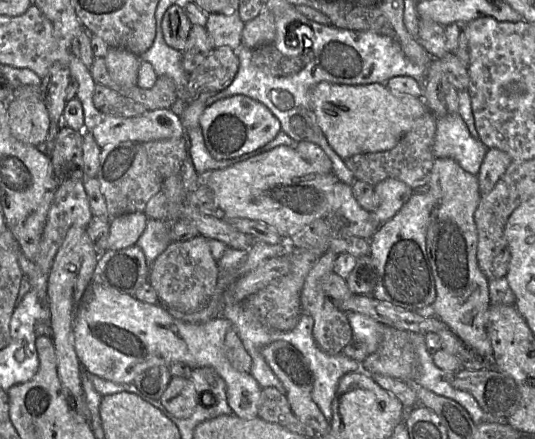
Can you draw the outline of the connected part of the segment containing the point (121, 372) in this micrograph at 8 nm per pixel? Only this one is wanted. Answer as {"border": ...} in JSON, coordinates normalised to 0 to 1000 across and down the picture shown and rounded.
{"border":[[[174,642],[142,695],[136,733],[138,786],[151,831],[168,850],[196,866],[222,875],[249,875],[256,854],[288,834],[318,834],[340,825],[357,838],[398,838],[424,875],[426,918],[436,943],[454,954],[482,950],[490,882],[465,847],[439,841],[421,804],[421,765],[434,747],[434,733],[419,720],[398,724],[379,736],[359,736],[327,724],[307,695],[277,692],[250,674],[222,667],[194,649]]]}

